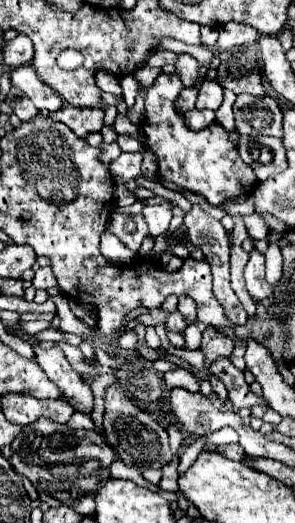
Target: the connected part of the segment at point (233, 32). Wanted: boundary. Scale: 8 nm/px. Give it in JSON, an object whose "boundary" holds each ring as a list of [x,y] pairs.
{"boundary":[[[229,22],[219,28],[219,40],[217,40],[217,50],[229,50],[233,46],[249,46],[257,42],[259,32],[253,30],[253,26]]]}

